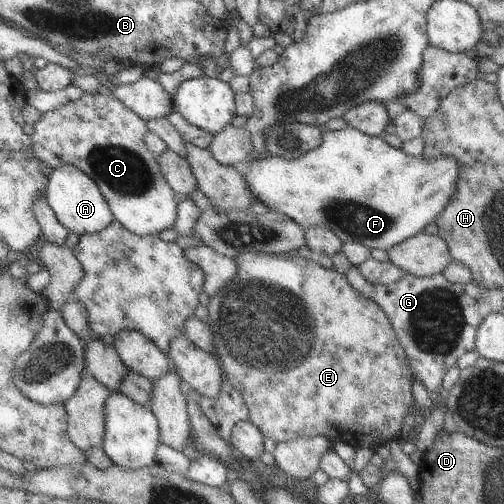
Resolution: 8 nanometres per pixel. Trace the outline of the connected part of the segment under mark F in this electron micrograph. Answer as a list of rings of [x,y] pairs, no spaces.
[[[349,125],[342,130],[323,133],[320,146],[300,158],[286,160],[272,154],[256,158],[250,161],[249,171],[244,177],[255,201],[262,202],[269,211],[286,214],[305,231],[320,225],[332,230],[342,242],[355,242],[371,249],[388,251],[392,246],[423,231],[444,212],[456,194],[458,174],[460,166],[452,154],[430,160],[422,155],[408,156],[386,136],[370,136]]]

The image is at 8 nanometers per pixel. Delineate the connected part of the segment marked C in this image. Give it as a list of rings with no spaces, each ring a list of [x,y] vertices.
[[[98,93],[84,95],[60,108],[48,110],[48,112],[42,113],[40,119],[33,124],[33,129],[34,132],[30,136],[32,154],[42,164],[46,163],[50,168],[74,165],[88,174],[100,188],[114,218],[126,230],[138,236],[146,236],[158,235],[160,232],[174,227],[178,220],[178,198],[161,173],[157,157],[144,142],[144,135],[149,131],[148,127],[138,114],[132,112],[113,94],[110,96]]]

